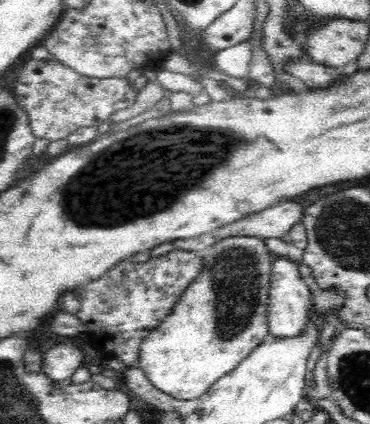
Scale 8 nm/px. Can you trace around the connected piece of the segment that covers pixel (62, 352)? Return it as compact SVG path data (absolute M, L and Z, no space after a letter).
M73 339L60 342L43 354L41 373L54 381L70 378L80 368L86 354Z

